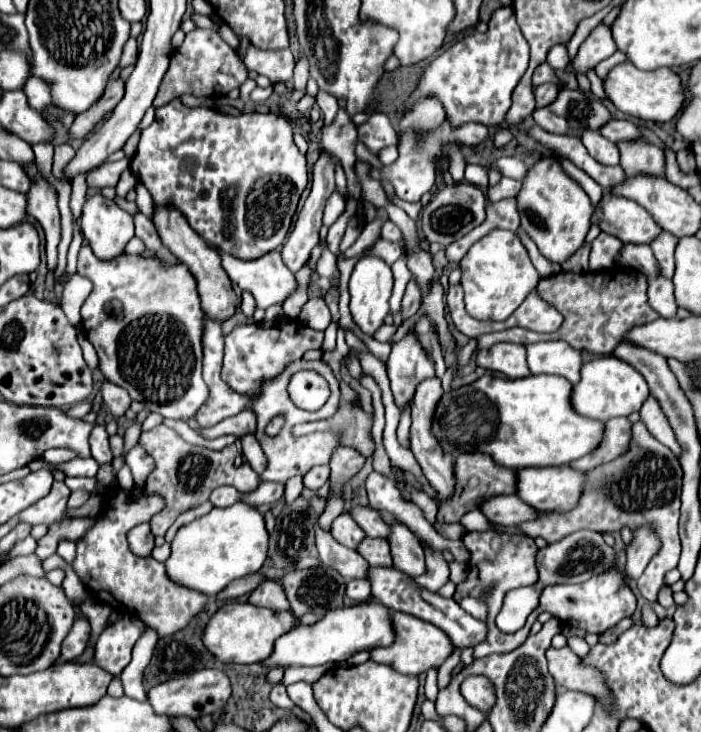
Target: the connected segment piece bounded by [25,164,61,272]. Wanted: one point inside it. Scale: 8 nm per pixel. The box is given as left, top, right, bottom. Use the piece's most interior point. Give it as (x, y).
(42, 198)

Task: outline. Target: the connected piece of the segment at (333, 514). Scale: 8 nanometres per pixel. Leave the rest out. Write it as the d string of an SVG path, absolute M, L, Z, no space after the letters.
M333 494L333 498L327 502L325 512L319 516L319 528L329 532L331 530L331 522L343 512L343 500L339 494Z

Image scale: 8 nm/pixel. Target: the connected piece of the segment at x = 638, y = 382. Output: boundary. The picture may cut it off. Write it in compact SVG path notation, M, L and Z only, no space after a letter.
M599 356L583 364L581 380L573 384L571 390L571 406L581 416L607 422L611 418L629 416L631 412L637 412L641 404L647 400L647 396L649 396L649 386L643 380L643 376L635 372L635 368L631 368L631 364L615 356Z

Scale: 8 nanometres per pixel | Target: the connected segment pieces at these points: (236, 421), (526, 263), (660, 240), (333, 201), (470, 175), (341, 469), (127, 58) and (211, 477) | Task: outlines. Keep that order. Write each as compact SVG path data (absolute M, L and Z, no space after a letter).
M245 408L243 412L239 412L237 416L233 418L227 418L223 422L219 422L217 426L213 428L203 428L203 436L205 438L217 438L217 436L223 436L223 434L233 434L233 436L243 436L247 432L255 432L255 412Z
M495 228L483 240L475 242L459 266L463 270L461 286L465 290L465 306L477 320L507 320L539 282L539 274L519 236L501 228Z
M665 230L651 242L651 250L653 250L655 260L659 264L659 274L665 276L665 278L673 276L673 268L675 268L673 252L675 252L677 242L679 240L675 236L671 236L669 232L665 232Z
M335 188L333 194L329 196L327 204L325 204L325 210L323 210L323 224L325 224L325 226L331 226L331 224L339 218L339 214L343 212L343 208L345 208L345 198L343 198L343 196L339 194L339 190Z
M467 164L465 166L465 180L479 186L481 190L487 190L487 170L479 164Z
M342 446L335 448L329 460L331 486L341 488L343 484L347 484L363 468L365 462L366 458L353 448Z
M129 38L125 48L123 48L123 56L121 56L121 68L135 64L137 62L137 54L139 54L139 46L137 46L137 38Z
M163 424L155 426L149 432L141 434L139 444L155 458L155 470L147 478L147 494L159 494L165 500L165 508L151 518L151 532L155 536L165 536L167 528L175 522L175 518L203 502L209 500L211 492L219 486L235 486L239 492L251 492L257 488L257 474L247 466L235 466L235 458L239 456L239 448L235 444L225 446L223 450L207 450L185 442L173 428Z

